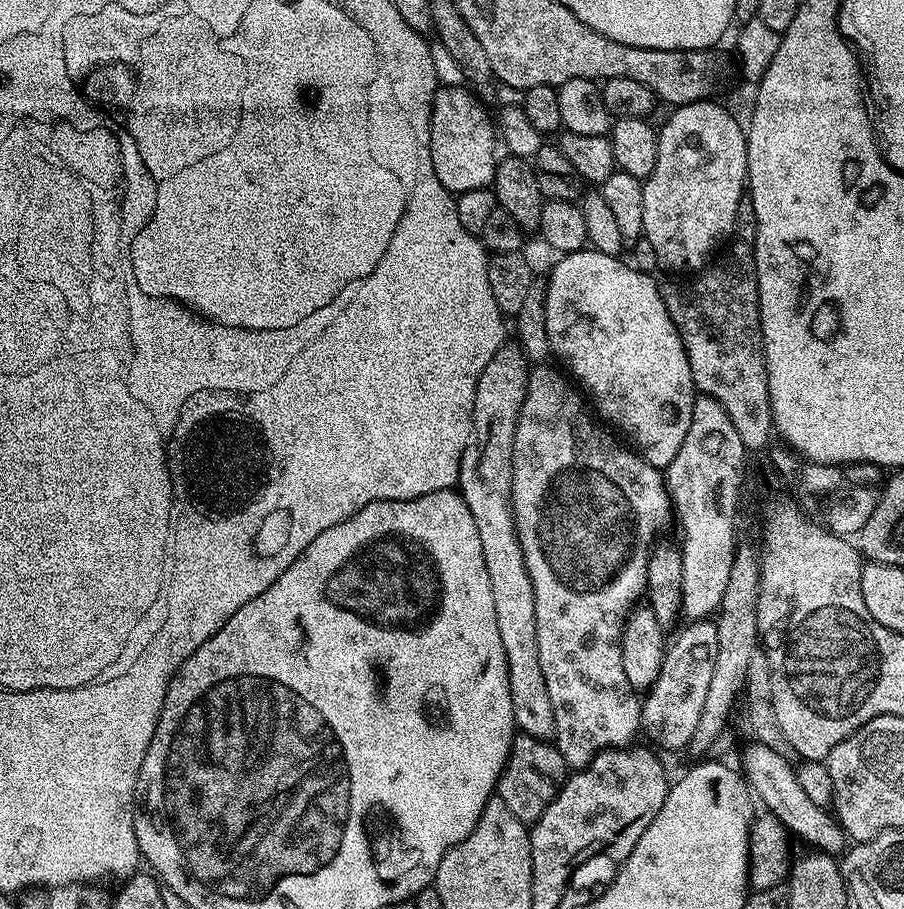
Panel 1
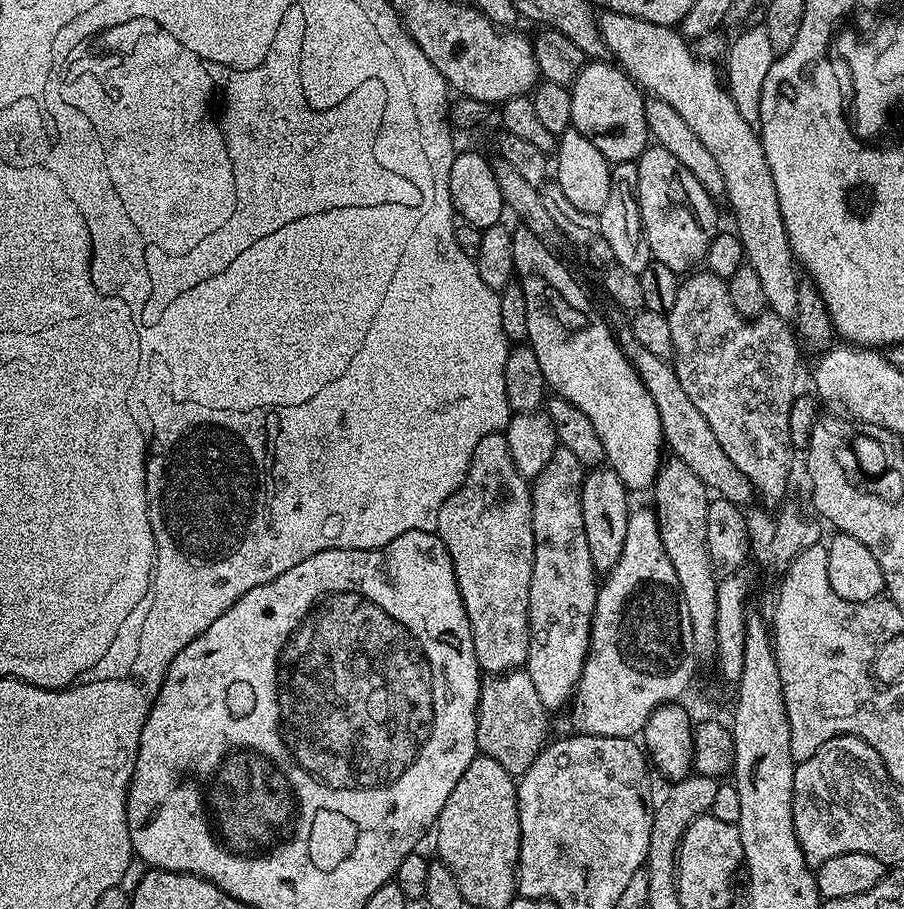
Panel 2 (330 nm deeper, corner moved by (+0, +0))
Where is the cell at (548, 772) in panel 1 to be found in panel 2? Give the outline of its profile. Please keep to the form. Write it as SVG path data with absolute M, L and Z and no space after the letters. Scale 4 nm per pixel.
M526 670L489 675L480 685L476 711L479 755L494 758L494 762L514 778L523 776L530 766L534 766L534 758L538 758L549 739L548 716L549 709L542 706L542 698L538 698L538 690L534 690L534 682L530 682Z

